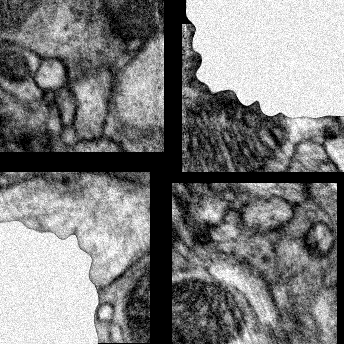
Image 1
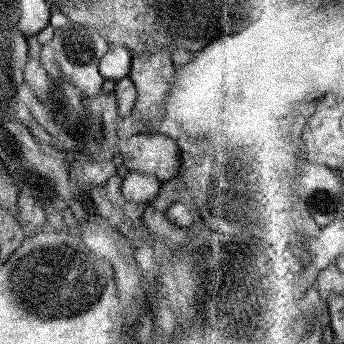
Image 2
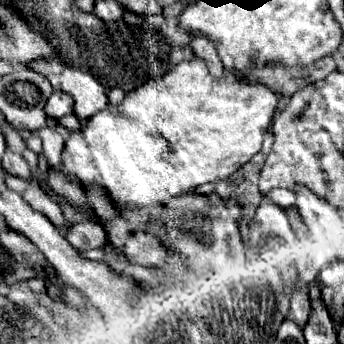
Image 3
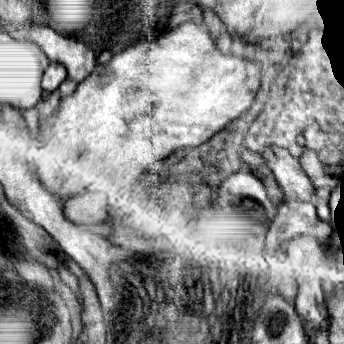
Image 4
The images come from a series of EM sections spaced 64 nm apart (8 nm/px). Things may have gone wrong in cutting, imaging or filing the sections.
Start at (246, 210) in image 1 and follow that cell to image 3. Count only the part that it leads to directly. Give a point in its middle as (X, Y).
(86, 236)

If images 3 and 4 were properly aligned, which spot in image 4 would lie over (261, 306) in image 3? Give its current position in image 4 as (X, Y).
(250, 285)

